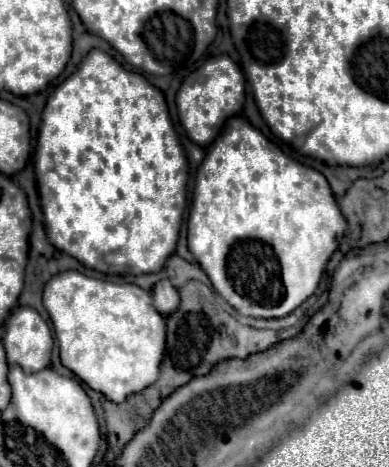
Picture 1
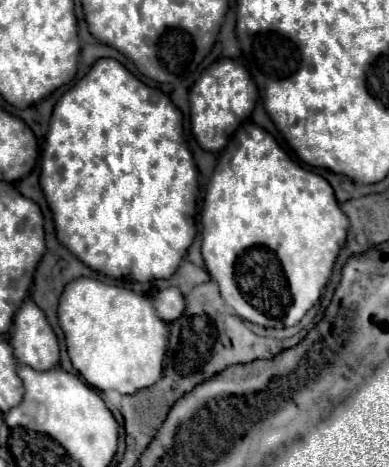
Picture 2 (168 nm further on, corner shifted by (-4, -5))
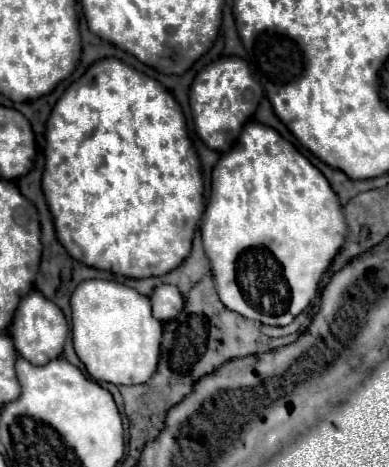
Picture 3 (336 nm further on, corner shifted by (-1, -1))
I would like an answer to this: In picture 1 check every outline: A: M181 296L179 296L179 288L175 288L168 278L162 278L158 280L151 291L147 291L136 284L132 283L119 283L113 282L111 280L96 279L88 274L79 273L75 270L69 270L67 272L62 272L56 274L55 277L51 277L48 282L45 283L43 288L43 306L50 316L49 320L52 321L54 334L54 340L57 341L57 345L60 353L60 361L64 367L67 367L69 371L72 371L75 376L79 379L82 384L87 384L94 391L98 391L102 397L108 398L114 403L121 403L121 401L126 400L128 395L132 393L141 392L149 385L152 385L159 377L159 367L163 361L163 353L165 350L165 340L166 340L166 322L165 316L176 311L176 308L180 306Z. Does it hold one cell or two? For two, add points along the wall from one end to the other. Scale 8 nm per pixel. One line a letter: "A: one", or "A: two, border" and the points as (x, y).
A: two, border (150, 291), (153, 307), (164, 316)

